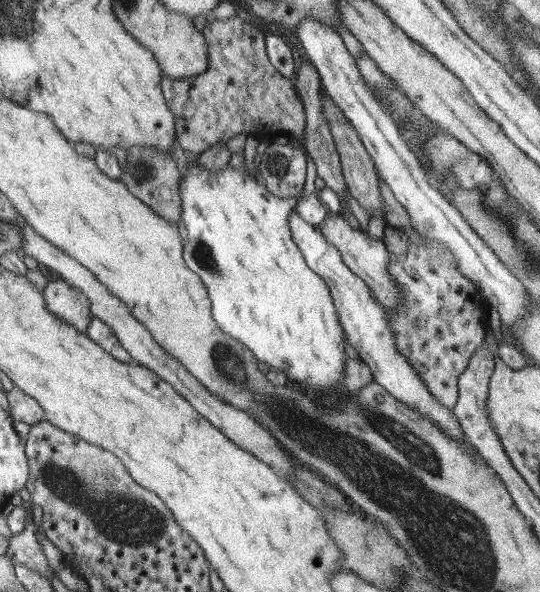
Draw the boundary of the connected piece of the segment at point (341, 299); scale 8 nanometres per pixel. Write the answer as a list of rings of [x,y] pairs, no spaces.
[[[294,209],[289,213],[288,226],[292,232],[292,240],[302,252],[308,268],[320,275],[328,284],[328,290],[332,295],[339,322],[343,326],[347,340],[356,349],[359,359],[370,368],[373,381],[379,383],[402,403],[415,407],[421,415],[427,415],[435,425],[443,429],[448,437],[457,441],[467,440],[456,414],[443,403],[437,402],[418,375],[418,371],[408,363],[408,358],[398,351],[395,337],[387,322],[386,311],[381,305],[374,303],[369,285],[344,265],[336,247],[328,243],[324,235],[320,235],[318,228],[306,223]]]

